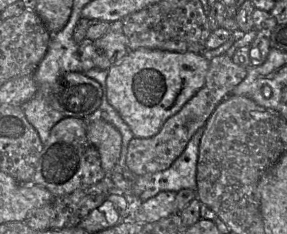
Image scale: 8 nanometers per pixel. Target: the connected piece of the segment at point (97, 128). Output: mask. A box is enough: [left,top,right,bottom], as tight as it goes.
[86,119,121,174]

